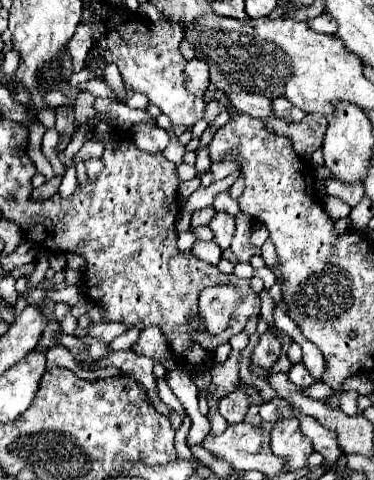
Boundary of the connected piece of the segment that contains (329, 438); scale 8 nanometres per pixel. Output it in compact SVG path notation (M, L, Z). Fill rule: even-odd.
M297 414L297 418L301 420L301 432L311 438L313 442L313 448L315 452L319 452L325 462L329 464L335 464L343 454L341 454L341 448L337 444L337 434L333 434L331 430L323 428L319 422L315 422L313 418L309 416L303 416L303 414Z

